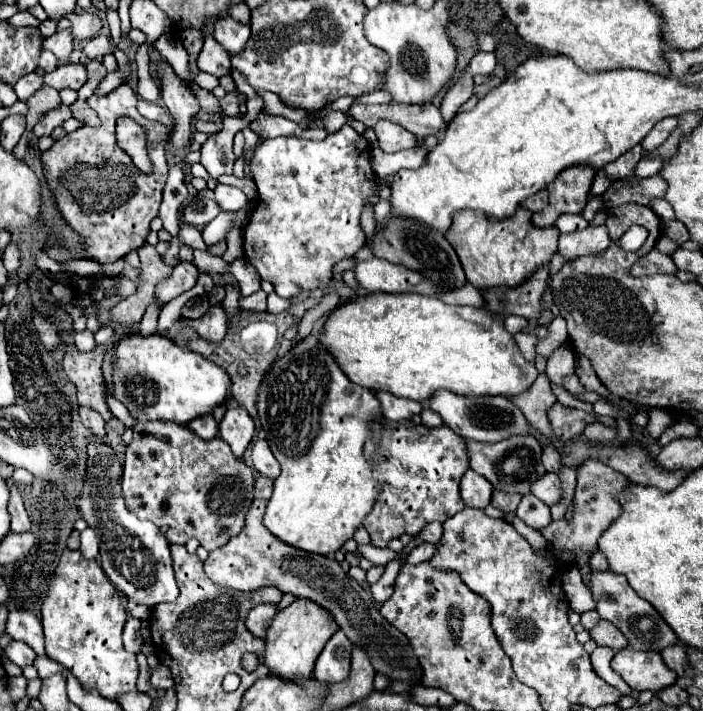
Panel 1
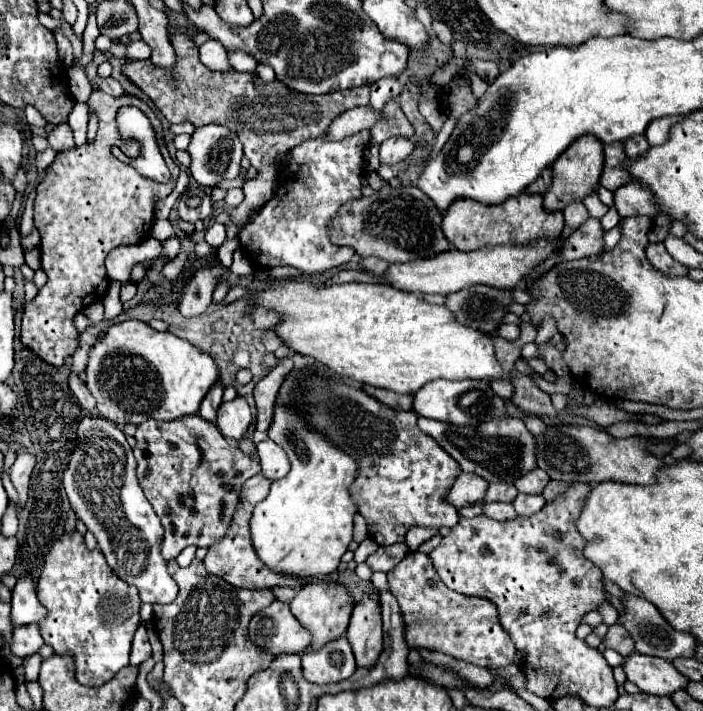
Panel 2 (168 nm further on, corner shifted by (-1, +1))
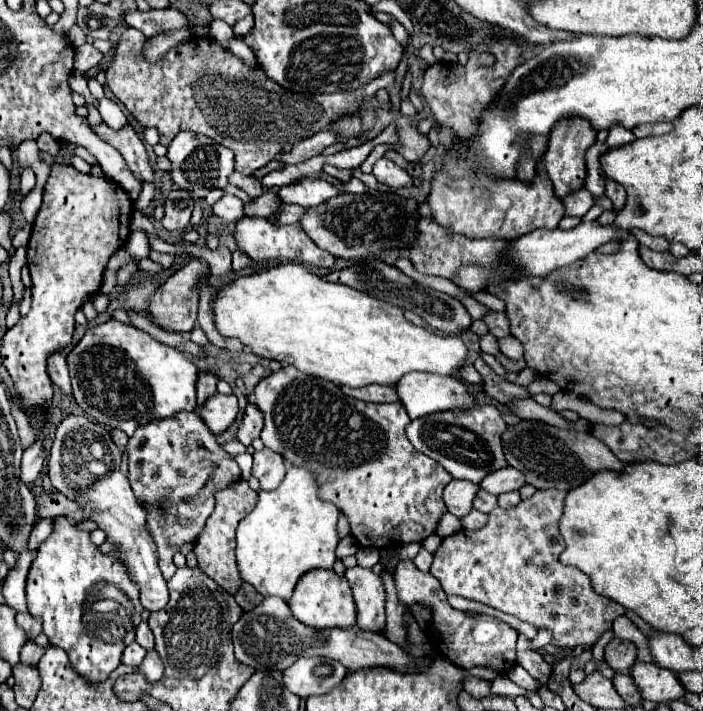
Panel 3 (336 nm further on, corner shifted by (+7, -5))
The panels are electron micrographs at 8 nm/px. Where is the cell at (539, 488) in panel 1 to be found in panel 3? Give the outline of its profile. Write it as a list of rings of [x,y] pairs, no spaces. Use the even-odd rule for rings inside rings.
[[[506,468],[506,470],[496,470],[494,474],[488,474],[482,482],[480,488],[490,492],[490,494],[504,494],[504,492],[514,492],[520,490],[522,486],[526,486],[526,478],[522,478],[522,474],[518,474],[518,470],[514,468]]]

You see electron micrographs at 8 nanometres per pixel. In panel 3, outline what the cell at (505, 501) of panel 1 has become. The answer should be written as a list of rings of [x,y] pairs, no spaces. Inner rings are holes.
[[[478,490],[476,498],[474,498],[474,508],[480,512],[492,512],[496,508],[496,496],[486,492],[486,490]]]

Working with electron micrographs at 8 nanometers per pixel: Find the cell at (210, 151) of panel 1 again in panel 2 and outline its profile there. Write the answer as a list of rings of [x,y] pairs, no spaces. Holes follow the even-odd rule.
[[[216,124],[196,128],[192,132],[192,140],[190,140],[190,146],[186,152],[192,158],[192,164],[190,164],[192,178],[204,188],[214,188],[222,180],[236,178],[240,172],[240,160],[244,156],[238,136],[234,136],[234,132],[230,132],[228,128],[222,128]]]

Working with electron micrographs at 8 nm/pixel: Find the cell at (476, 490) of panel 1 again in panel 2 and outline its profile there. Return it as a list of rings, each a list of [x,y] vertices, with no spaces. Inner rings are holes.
[[[460,474],[454,482],[454,486],[450,488],[448,500],[456,506],[456,508],[464,508],[470,504],[480,504],[484,502],[484,494],[486,494],[488,482],[482,480],[480,476],[474,474]]]

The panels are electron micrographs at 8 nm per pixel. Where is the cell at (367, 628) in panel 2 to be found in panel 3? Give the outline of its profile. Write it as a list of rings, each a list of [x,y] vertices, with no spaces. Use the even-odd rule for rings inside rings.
[[[354,566],[346,570],[344,578],[352,588],[358,612],[354,630],[382,632],[386,626],[386,618],[384,618],[384,586],[380,582],[380,576],[372,574],[368,568]]]

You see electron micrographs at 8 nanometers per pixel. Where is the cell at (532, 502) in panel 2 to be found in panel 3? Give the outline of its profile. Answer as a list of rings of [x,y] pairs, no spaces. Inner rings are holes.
[[[506,492],[506,494],[498,496],[498,506],[500,506],[500,508],[514,508],[514,506],[518,506],[520,500],[522,500],[522,498],[520,498],[518,492]]]

